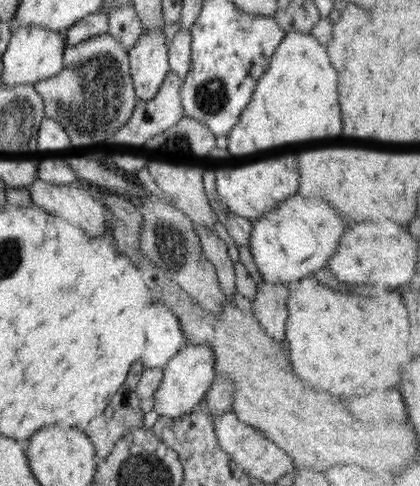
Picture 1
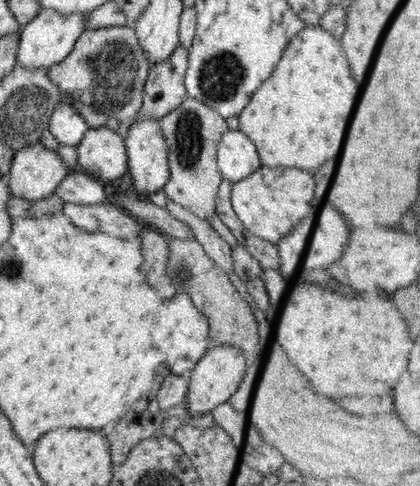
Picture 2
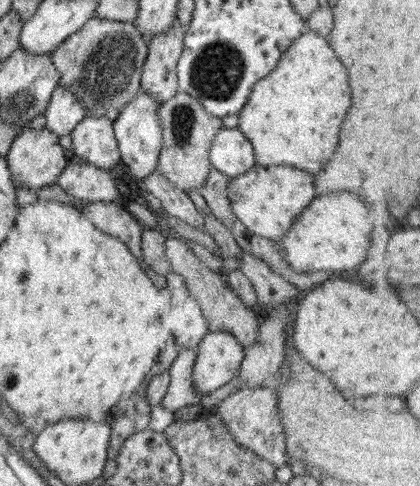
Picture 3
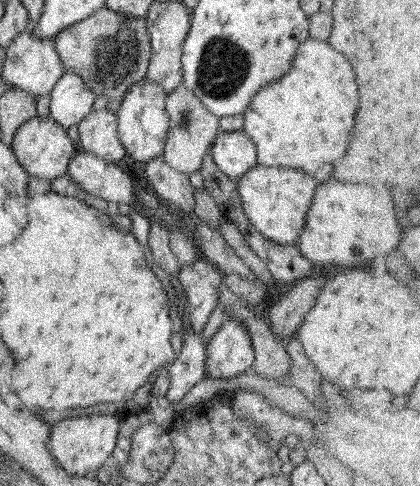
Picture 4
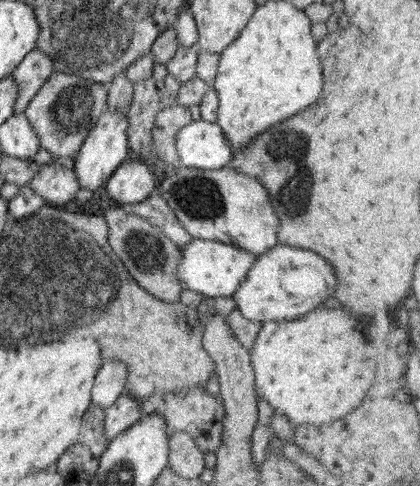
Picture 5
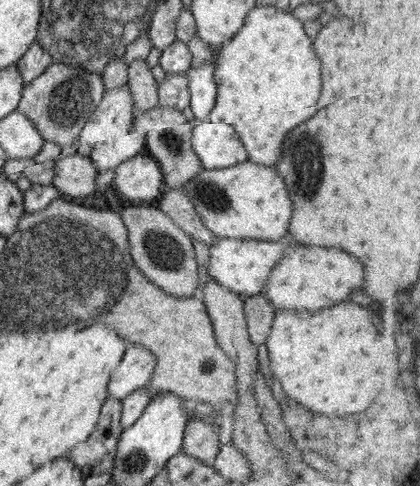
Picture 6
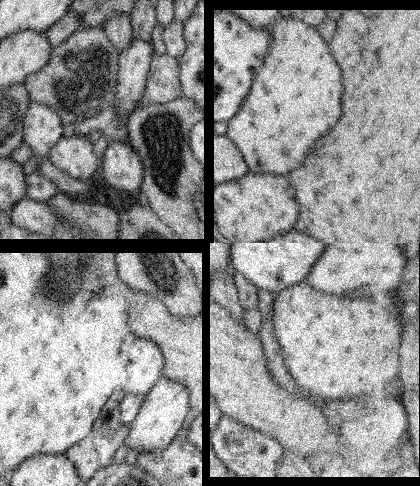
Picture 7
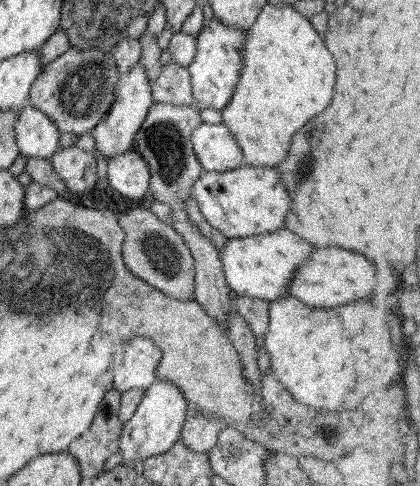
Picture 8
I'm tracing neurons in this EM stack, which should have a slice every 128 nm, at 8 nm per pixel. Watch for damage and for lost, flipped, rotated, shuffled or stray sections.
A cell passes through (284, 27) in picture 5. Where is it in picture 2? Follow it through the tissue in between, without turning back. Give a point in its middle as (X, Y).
(298, 119)

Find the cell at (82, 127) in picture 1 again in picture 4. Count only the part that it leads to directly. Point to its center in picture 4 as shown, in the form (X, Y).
(111, 50)

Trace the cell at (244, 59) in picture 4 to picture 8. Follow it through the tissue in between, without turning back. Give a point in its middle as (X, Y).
(220, 51)

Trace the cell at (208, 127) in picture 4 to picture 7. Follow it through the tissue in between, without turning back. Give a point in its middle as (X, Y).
(161, 134)

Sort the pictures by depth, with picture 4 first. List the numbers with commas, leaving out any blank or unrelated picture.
4, 3, 2, 1, 7, 8, 6, 5

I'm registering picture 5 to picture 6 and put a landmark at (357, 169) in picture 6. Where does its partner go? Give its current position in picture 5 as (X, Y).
(349, 171)

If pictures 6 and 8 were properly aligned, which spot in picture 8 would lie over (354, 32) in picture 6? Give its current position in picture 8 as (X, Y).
(362, 30)

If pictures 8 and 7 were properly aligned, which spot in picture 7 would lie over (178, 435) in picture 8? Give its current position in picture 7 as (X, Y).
(170, 445)

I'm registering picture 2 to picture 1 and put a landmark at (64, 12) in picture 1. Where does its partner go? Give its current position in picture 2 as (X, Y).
(71, 9)

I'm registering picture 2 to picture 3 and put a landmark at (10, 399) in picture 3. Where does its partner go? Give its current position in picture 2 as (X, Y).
(15, 401)

